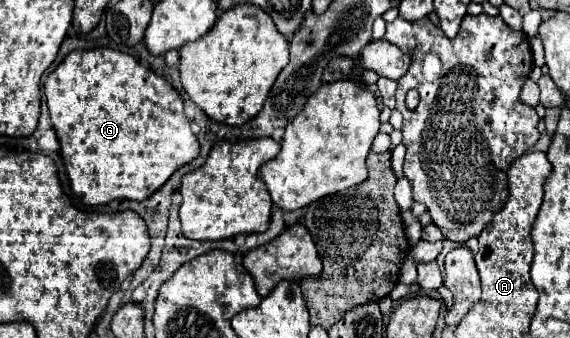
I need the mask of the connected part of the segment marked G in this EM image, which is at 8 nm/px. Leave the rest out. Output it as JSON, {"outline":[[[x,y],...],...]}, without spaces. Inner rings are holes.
{"outline":[[[95,48],[95,50],[75,50],[71,52],[47,78],[43,84],[43,92],[47,96],[47,106],[49,106],[49,114],[51,114],[51,122],[53,128],[57,132],[59,144],[61,144],[61,158],[67,170],[67,178],[71,184],[71,192],[75,196],[79,196],[83,200],[83,204],[89,206],[97,206],[97,204],[107,204],[111,200],[143,200],[147,198],[151,192],[155,192],[159,186],[163,186],[167,182],[167,178],[183,164],[191,162],[193,158],[199,156],[199,140],[191,130],[191,120],[185,116],[183,112],[183,98],[177,94],[177,90],[167,84],[167,80],[163,80],[161,76],[157,76],[153,70],[141,66],[133,56],[119,52],[119,50],[111,50],[111,48]]]}

